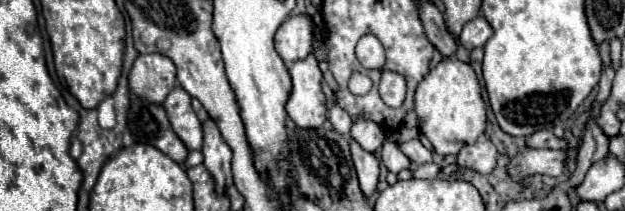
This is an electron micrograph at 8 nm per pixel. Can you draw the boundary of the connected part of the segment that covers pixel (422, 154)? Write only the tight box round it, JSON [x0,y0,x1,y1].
[399,139,431,165]

